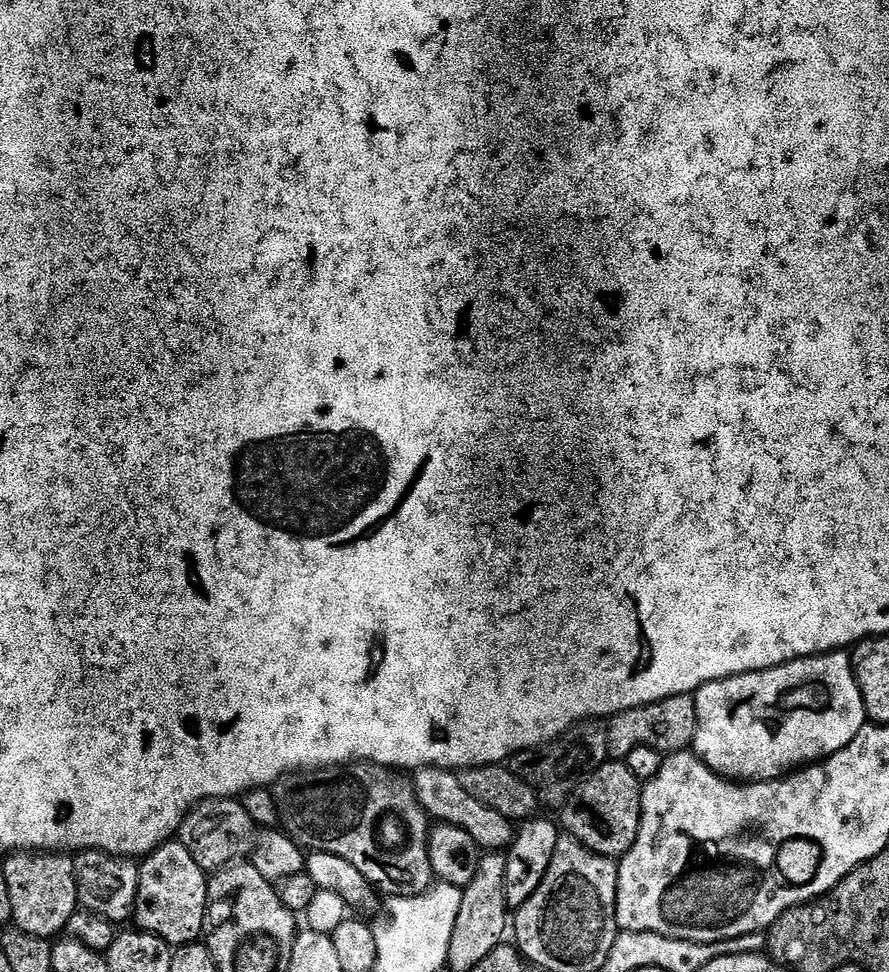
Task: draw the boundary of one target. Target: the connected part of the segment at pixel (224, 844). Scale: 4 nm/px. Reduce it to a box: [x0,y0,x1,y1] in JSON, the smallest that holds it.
[178,798,252,873]

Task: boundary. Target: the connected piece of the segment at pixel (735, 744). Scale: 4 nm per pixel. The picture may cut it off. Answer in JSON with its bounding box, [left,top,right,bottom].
[694,650,866,782]

